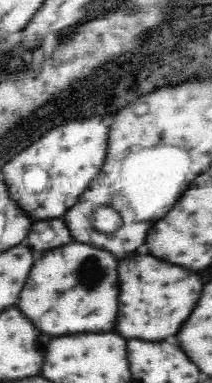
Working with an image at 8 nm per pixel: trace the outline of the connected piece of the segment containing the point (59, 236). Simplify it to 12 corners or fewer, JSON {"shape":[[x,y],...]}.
{"shape":[[65,222],[31,225],[29,249],[41,253],[73,241]]}

